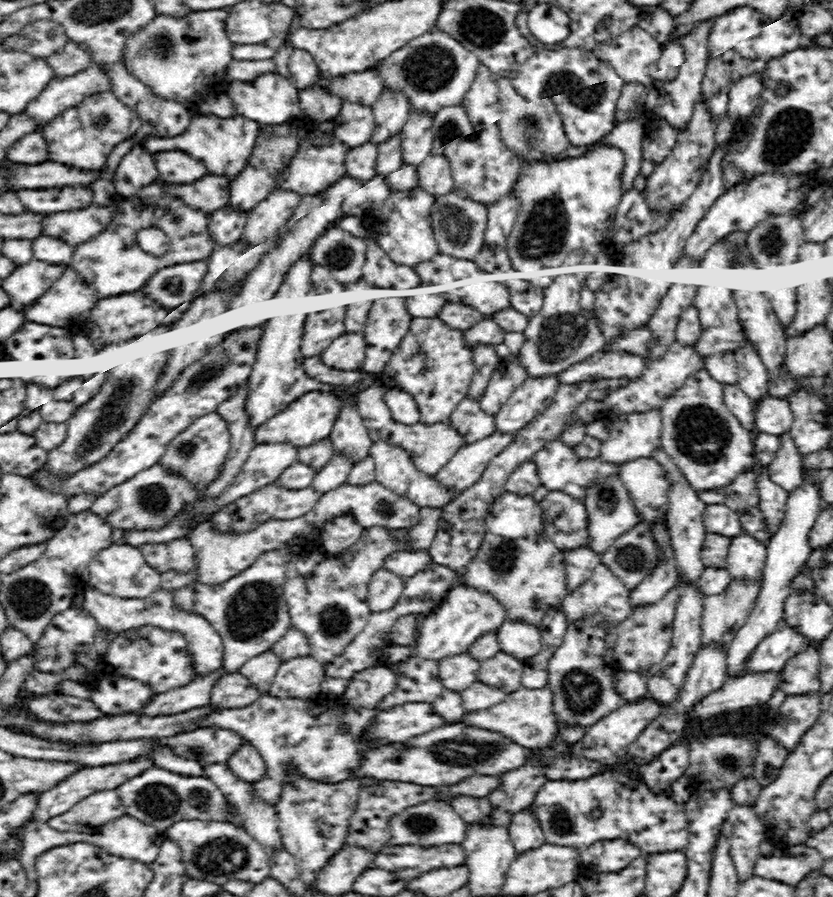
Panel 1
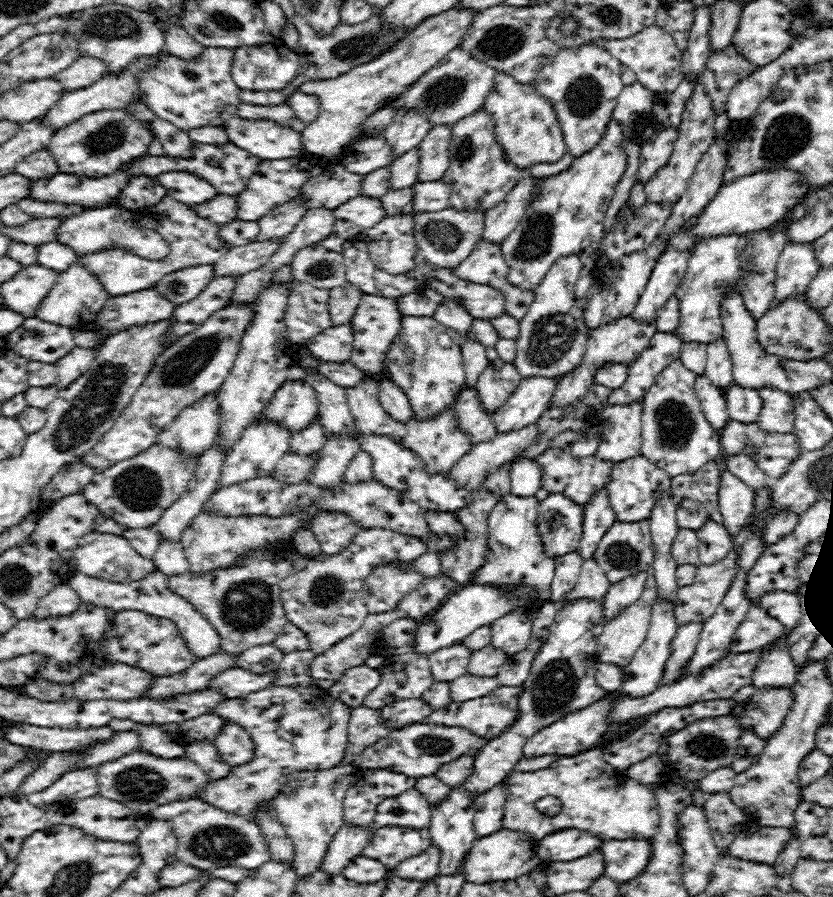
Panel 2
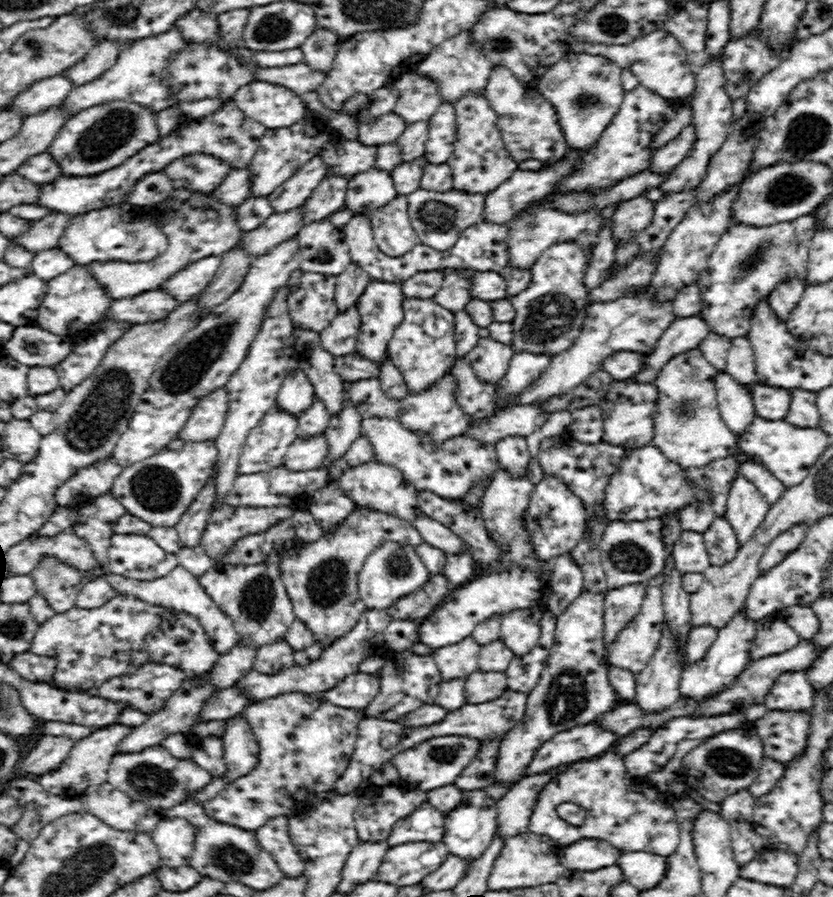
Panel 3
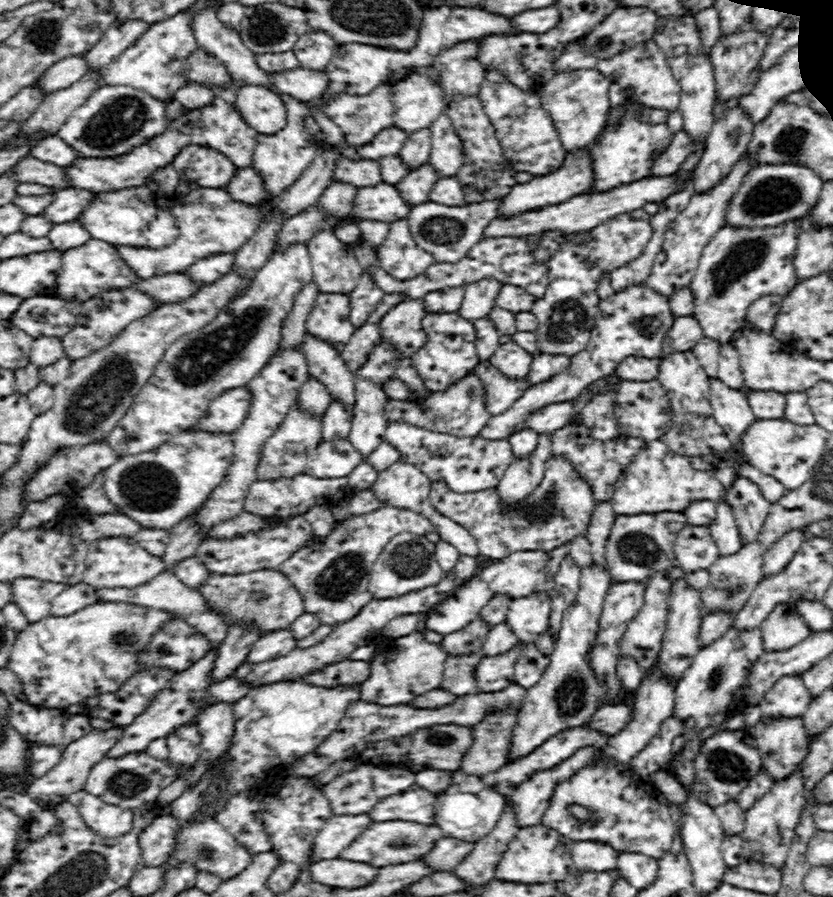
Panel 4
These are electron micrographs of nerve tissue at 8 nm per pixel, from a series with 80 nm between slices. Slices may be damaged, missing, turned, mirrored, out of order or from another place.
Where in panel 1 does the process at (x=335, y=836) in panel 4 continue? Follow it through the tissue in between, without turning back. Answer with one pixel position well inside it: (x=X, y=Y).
(x=337, y=878)

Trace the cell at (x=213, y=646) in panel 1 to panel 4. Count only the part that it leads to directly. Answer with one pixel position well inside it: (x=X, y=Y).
(x=164, y=593)

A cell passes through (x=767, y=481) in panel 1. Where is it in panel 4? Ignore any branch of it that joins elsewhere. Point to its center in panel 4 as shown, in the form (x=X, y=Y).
(x=746, y=501)

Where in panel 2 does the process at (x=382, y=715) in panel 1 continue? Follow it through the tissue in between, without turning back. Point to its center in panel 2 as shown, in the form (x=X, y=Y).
(x=400, y=714)

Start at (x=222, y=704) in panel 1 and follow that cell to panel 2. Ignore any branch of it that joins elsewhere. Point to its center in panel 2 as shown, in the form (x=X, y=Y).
(x=236, y=682)

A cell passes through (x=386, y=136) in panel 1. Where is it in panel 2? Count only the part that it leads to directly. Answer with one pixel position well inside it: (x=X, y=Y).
(x=407, y=131)

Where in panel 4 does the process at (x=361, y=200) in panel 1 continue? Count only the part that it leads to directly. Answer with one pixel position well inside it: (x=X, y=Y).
(x=385, y=204)

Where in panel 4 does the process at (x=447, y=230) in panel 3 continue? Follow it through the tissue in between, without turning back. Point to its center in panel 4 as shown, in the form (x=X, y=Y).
(x=447, y=233)

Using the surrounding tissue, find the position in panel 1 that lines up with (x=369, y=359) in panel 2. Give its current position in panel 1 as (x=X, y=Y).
(x=384, y=362)

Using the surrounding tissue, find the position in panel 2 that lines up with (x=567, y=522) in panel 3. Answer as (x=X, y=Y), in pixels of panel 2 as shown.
(x=572, y=527)

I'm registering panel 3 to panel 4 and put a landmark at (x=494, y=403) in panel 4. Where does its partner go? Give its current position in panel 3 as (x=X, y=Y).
(x=477, y=397)

